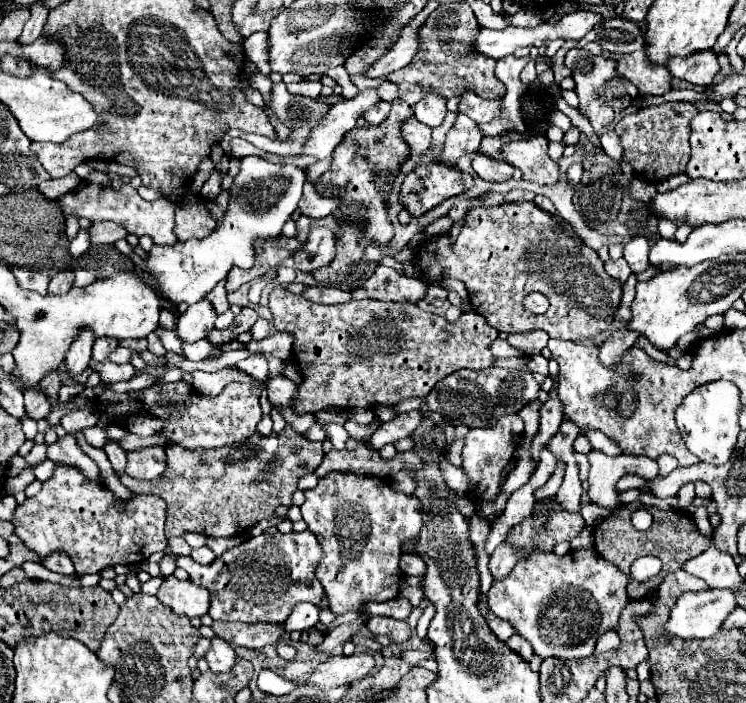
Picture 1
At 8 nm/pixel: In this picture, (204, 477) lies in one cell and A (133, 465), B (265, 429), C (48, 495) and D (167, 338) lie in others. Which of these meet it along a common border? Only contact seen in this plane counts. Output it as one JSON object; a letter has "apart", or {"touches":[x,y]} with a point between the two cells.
{"A":{"touches":[165,465]},"B":{"touches":[263,435]},"C":{"touches":[166,510]},"D":"apart"}

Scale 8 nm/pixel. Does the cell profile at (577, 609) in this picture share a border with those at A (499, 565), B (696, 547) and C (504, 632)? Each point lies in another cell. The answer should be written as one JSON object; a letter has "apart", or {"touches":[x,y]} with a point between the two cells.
{"A":{"touches":[509,572]},"B":{"touches":[617,567]},"C":{"touches":[503,619]}}

